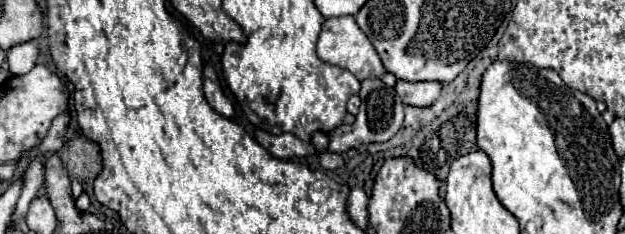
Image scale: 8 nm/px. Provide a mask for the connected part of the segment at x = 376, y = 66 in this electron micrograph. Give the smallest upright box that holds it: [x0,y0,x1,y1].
[317,16,385,80]

